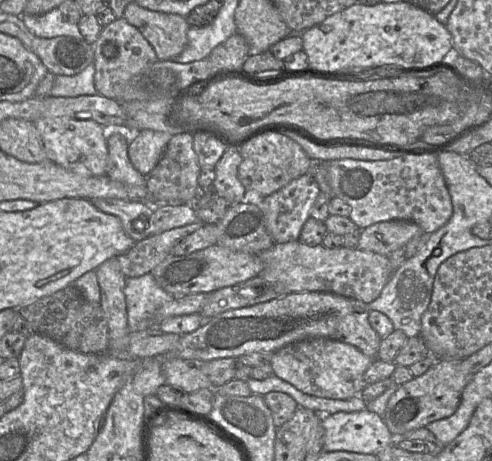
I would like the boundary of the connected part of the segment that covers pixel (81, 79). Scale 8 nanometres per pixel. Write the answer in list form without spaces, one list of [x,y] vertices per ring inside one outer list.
[[[90,63],[84,70],[72,76],[56,75],[50,96],[76,97],[81,95],[94,95],[94,63]]]

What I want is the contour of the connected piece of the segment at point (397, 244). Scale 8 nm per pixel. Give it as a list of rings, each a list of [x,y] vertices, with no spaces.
[[[411,221],[378,222],[360,230],[357,249],[388,257],[421,233],[423,233],[422,229]]]

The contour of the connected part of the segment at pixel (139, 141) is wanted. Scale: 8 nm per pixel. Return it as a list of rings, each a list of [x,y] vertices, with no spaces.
[[[138,131],[128,144],[128,156],[133,167],[144,176],[149,174],[162,158],[172,136],[168,132]]]

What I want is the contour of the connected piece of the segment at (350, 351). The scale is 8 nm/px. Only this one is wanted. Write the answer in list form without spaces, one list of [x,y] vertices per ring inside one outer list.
[[[312,338],[291,343],[272,353],[275,375],[298,390],[316,397],[346,400],[360,395],[366,386],[364,374],[373,359],[355,346],[329,338]]]

